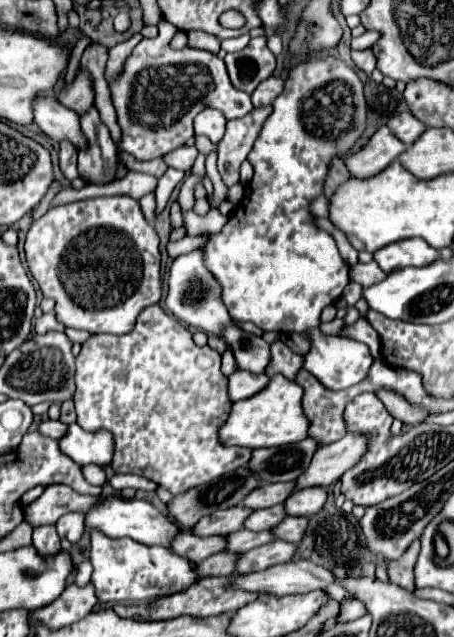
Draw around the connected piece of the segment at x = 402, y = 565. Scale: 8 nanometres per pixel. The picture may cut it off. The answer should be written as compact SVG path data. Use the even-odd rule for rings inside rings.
M416 538L398 560L392 560L392 562L386 564L388 578L392 578L392 582L396 582L398 586L404 586L406 590L414 590L414 586L412 586L412 566L416 564L418 552L420 552L420 540Z

